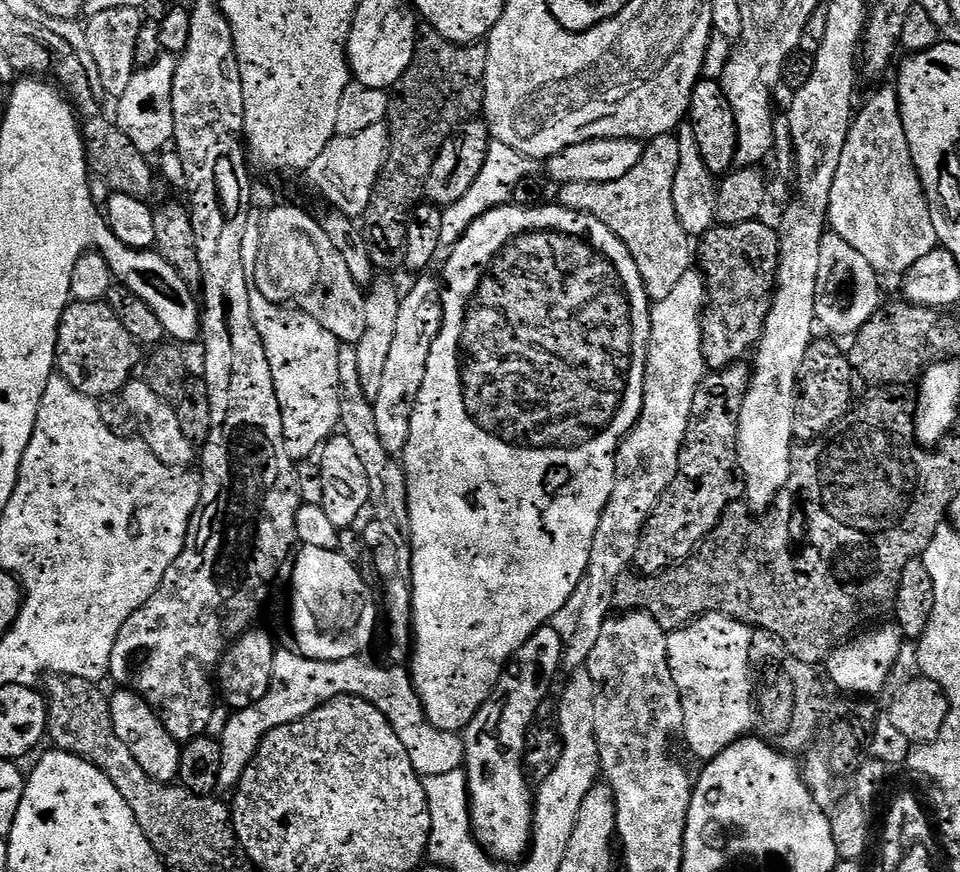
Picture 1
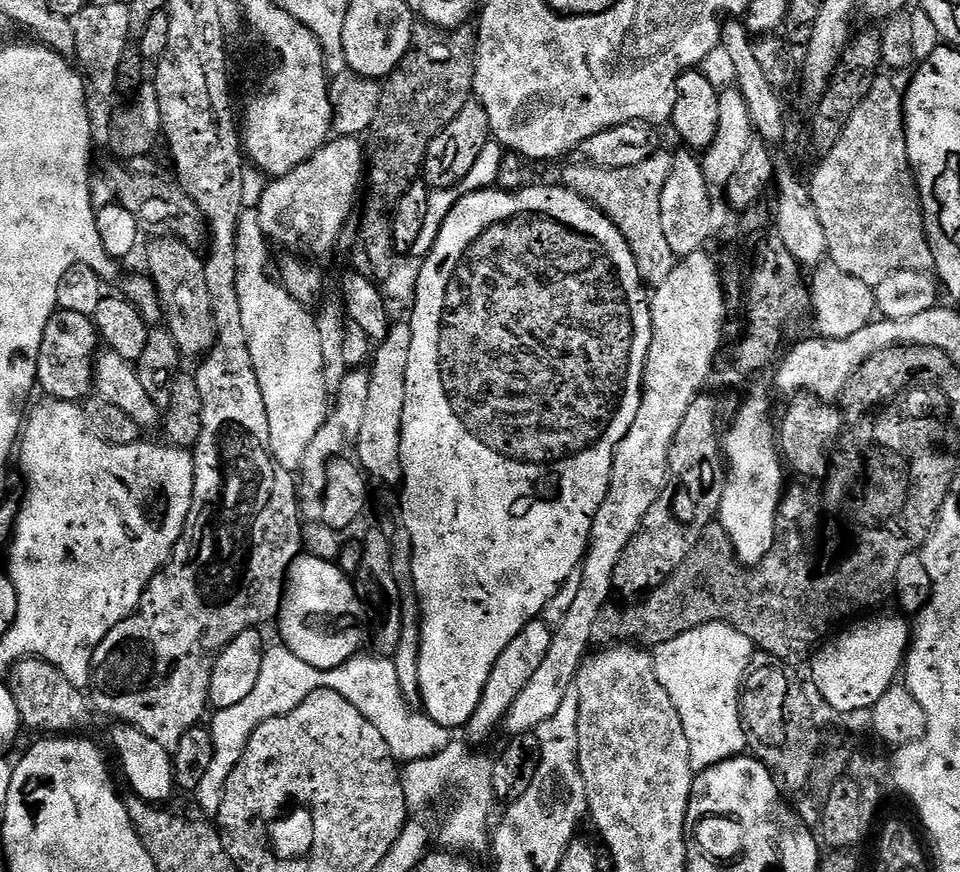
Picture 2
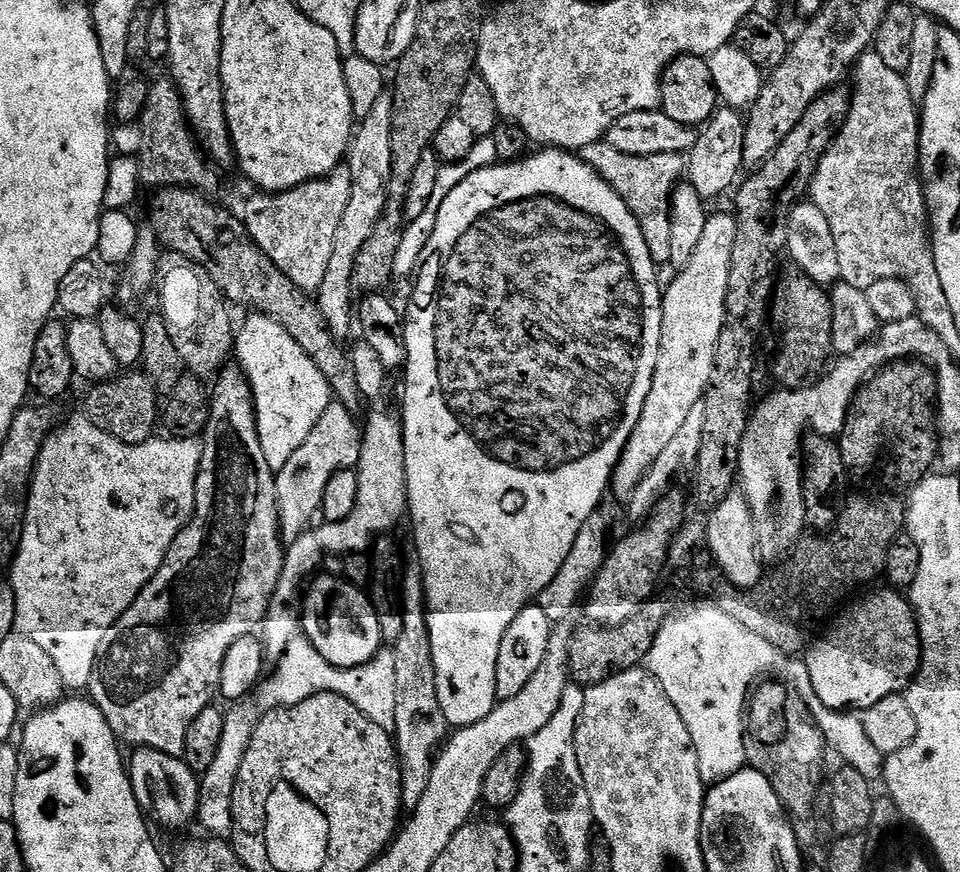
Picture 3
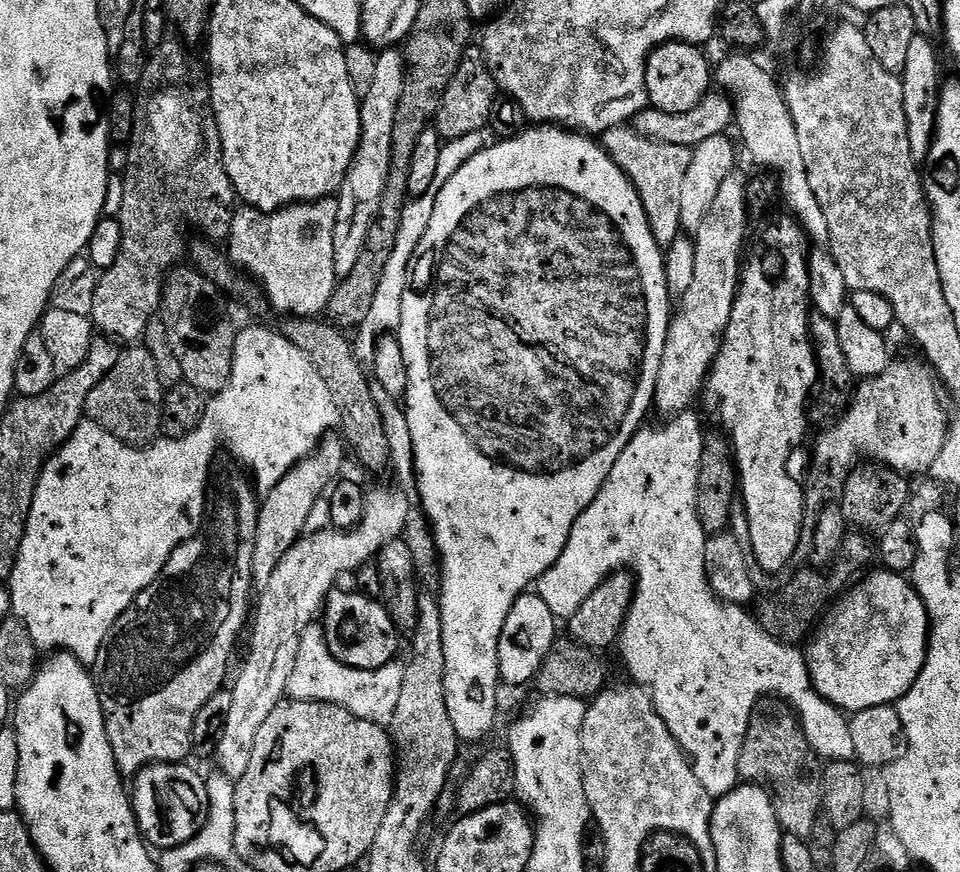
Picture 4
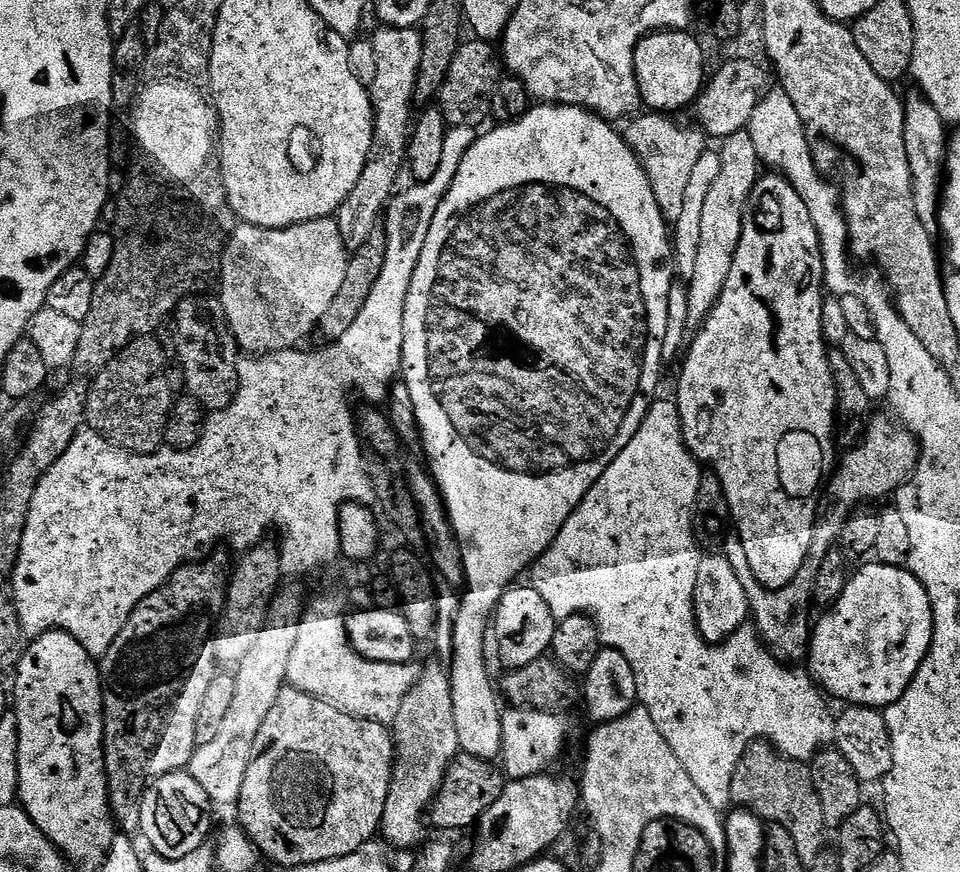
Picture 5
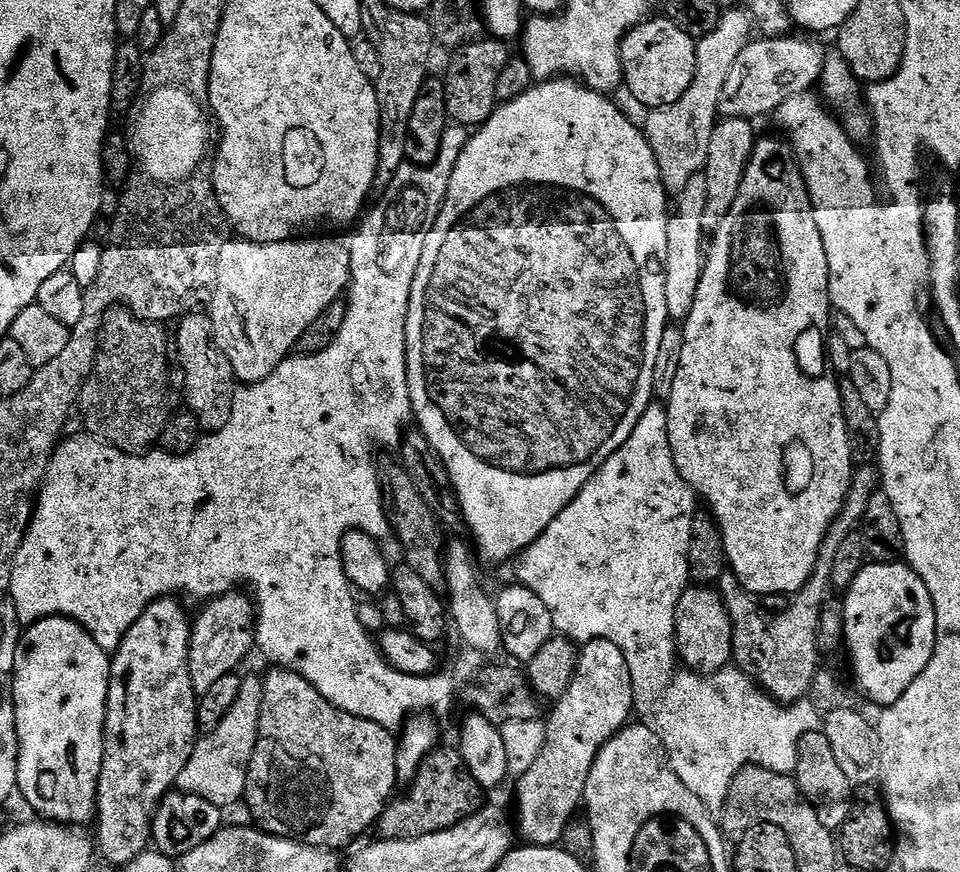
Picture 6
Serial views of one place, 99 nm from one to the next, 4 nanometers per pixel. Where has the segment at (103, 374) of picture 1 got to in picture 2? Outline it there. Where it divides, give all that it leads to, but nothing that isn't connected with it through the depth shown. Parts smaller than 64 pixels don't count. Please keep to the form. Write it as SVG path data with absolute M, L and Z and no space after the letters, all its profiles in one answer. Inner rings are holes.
M57 310L46 326L38 360L36 378L39 387L44 387L43 395L56 400L83 401L83 396L94 388L94 361L101 344L97 327L88 314Z

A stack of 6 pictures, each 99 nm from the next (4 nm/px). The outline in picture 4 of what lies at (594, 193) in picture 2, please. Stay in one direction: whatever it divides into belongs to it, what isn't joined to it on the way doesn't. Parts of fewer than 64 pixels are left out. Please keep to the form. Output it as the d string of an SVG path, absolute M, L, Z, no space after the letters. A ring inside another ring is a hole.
M628 126L611 128L609 132L603 133L602 147L638 190L656 241L662 246L671 245L682 232L680 225L682 184L686 180L688 167L691 166L693 149L647 140L645 136L640 136Z

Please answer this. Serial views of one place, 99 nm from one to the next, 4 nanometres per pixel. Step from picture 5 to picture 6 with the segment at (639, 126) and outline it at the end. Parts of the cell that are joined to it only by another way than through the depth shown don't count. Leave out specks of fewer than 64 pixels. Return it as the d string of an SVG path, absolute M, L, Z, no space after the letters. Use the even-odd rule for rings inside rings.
M727 9L714 31L697 41L694 82L690 89L678 102L653 108L646 114L647 125L643 125L642 131L654 150L664 191L670 196L681 195L689 179L705 169L709 142L718 120L726 82L729 81L735 59L751 43L751 32L754 32L754 22L745 9Z

